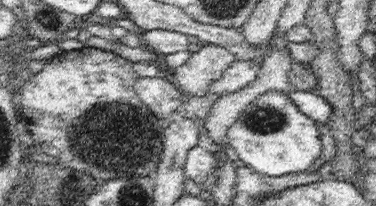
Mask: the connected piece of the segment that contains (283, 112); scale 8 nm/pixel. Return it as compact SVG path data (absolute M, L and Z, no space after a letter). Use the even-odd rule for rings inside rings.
M269 90L249 104L227 134L239 160L257 173L284 176L307 171L320 158L322 144L317 124L302 114L287 92Z

